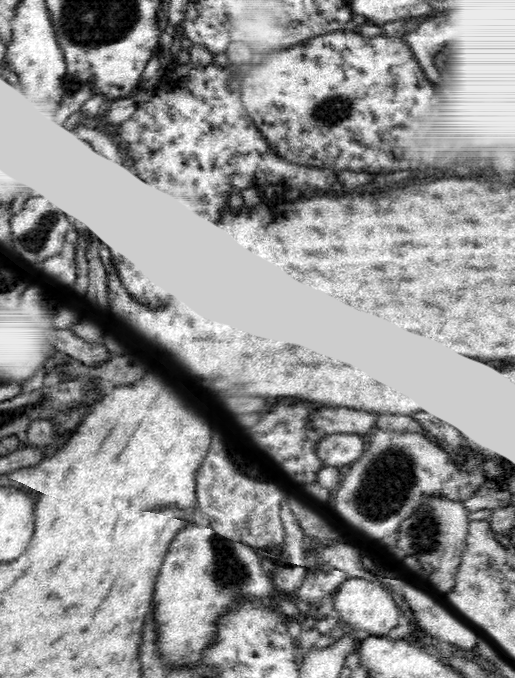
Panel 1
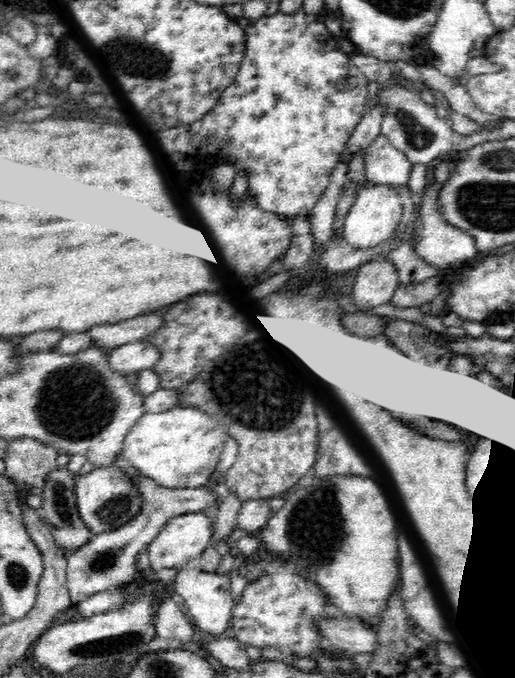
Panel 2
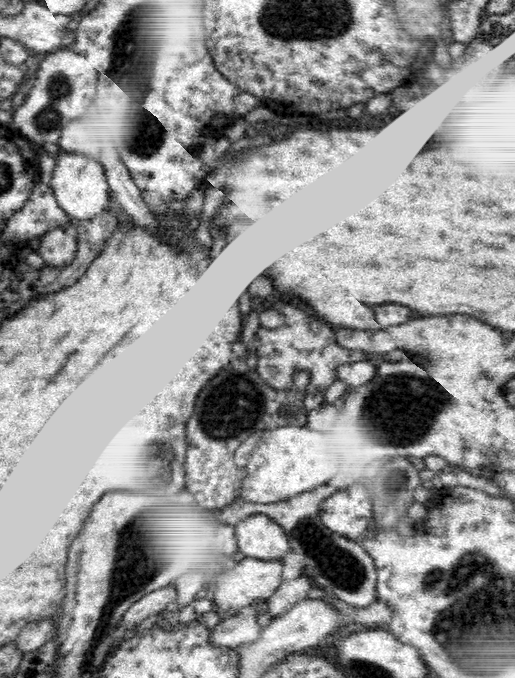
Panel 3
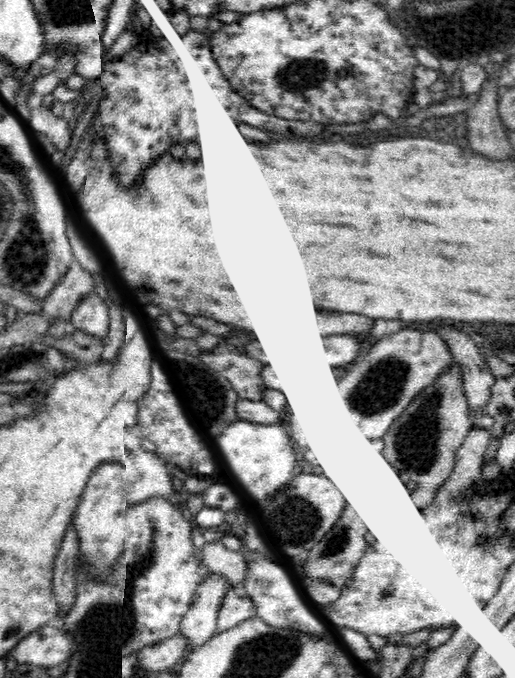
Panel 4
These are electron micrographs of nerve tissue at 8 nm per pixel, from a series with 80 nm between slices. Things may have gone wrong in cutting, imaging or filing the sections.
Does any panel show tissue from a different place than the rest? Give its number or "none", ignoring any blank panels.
none

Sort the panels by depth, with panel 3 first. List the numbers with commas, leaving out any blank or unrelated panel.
3, 2, 1, 4

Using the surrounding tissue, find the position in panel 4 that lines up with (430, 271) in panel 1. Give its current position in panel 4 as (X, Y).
(409, 228)

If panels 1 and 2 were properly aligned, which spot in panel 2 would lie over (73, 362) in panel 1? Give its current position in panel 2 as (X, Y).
(421, 309)

